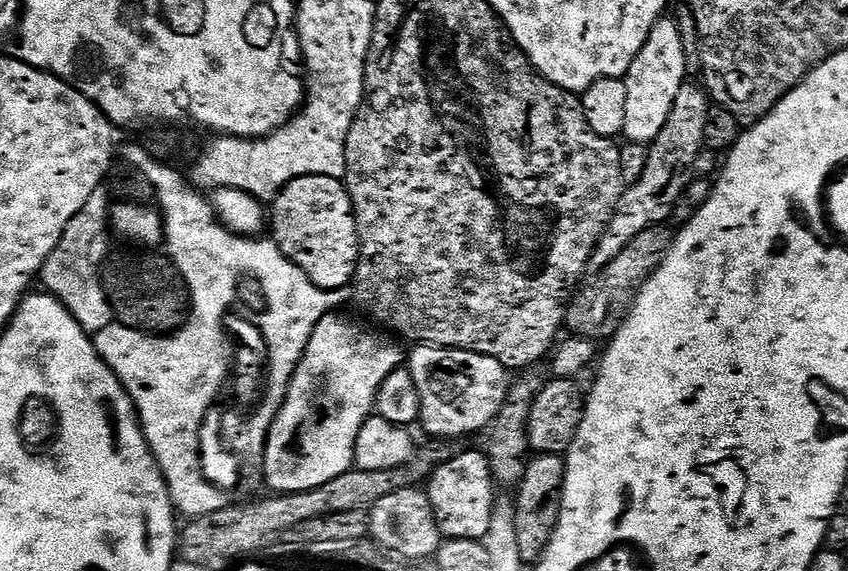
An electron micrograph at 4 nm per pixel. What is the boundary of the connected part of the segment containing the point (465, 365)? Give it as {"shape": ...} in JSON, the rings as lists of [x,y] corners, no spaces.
{"shape":[[[424,346],[419,349],[420,360],[410,364],[410,371],[420,395],[419,423],[432,438],[451,438],[450,436],[468,436],[471,432],[483,433],[498,414],[502,397],[506,395],[504,388],[508,384],[509,369],[504,367],[498,358],[490,358],[486,354],[467,352],[461,348],[437,348]]]}

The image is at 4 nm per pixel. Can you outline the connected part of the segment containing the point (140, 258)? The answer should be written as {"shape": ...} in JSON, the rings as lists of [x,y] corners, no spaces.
{"shape":[[[128,250],[132,252],[116,252],[104,260],[99,269],[99,281],[104,288],[105,296],[112,307],[112,315],[115,323],[125,324],[127,328],[133,328],[139,332],[153,334],[171,334],[184,323],[190,311],[188,286],[180,276],[179,270],[167,255],[156,250]]]}

